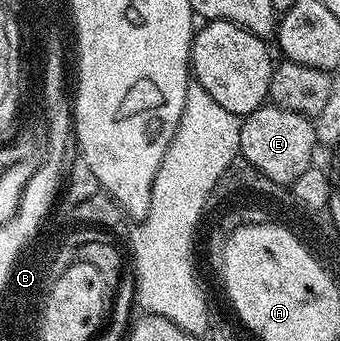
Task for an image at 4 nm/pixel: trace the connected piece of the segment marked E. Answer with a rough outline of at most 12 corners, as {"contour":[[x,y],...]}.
{"contour":[[266,104],[239,152],[274,185],[310,166],[310,117]]}

